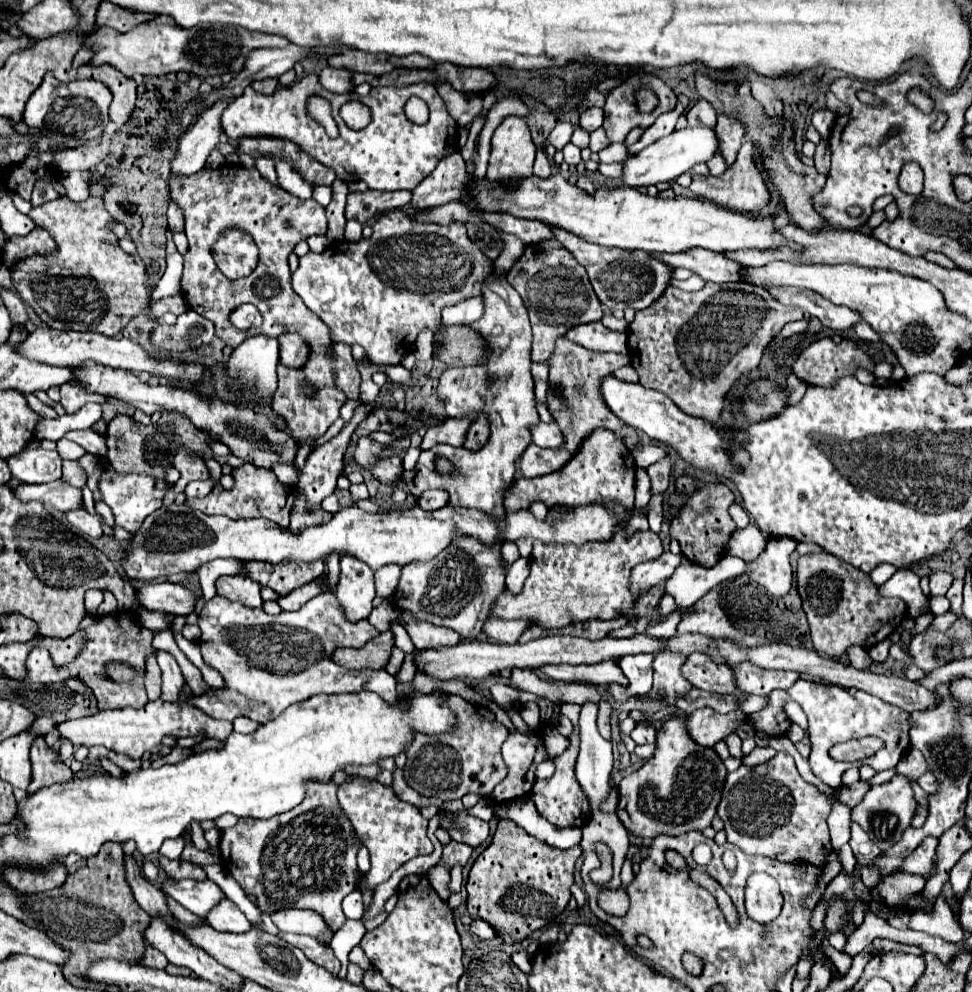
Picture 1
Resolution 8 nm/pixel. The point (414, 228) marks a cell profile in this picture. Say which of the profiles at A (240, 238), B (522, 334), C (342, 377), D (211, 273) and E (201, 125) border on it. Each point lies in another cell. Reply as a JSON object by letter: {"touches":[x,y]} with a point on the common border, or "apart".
{"A":"apart","B":{"touches":[483,282]},"C":{"touches":[342,343]},"D":{"touches":[310,309]},"E":"apart"}

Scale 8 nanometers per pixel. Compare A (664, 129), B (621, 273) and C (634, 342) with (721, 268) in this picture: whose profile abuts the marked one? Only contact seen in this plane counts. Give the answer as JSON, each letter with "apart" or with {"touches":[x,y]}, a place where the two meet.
{"A":"apart","B":{"touches":[660,261]},"C":{"touches":[721,282]}}

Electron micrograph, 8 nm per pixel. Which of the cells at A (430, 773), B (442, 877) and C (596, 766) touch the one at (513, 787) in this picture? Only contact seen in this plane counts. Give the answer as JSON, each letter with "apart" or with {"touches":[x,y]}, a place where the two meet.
{"A":{"touches":[504,762]},"B":"apart","C":"apart"}

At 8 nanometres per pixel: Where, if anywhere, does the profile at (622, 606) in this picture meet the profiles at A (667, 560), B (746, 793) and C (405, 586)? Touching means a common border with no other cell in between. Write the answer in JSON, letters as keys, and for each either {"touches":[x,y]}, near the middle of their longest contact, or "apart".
{"A":{"touches":[633,570]},"B":"apart","C":{"touches":[490,612]}}

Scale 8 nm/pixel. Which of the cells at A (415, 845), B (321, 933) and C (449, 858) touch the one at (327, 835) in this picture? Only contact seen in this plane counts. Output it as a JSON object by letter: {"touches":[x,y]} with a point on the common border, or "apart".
{"A":{"touches":[341,806]},"B":{"touches":[285,908]},"C":"apart"}

